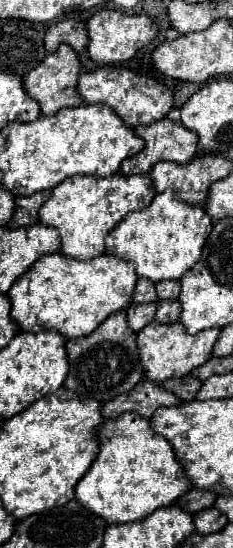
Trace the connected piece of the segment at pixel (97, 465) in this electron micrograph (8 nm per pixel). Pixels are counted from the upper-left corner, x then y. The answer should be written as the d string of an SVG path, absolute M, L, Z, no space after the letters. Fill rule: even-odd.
M124 413L118 419L108 419L100 427L98 441L100 441L100 453L92 463L90 471L78 483L76 499L86 509L92 509L92 513L106 519L108 523L128 523L128 521L144 519L156 509L172 505L176 499L180 499L184 493L192 489L192 481L188 481L182 465L176 461L172 443L162 435L154 433L150 419L144 419L138 413Z

